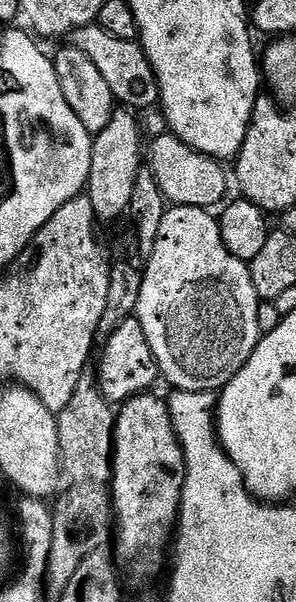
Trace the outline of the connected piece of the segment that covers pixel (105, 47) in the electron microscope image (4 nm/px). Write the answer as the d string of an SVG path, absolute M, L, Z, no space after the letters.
M87 24L84 28L74 30L70 37L71 47L82 50L94 62L94 66L106 78L114 98L123 107L129 110L141 110L140 108L156 108L160 102L160 87L158 78L146 58L143 48L135 40L123 40L106 34L100 25Z

